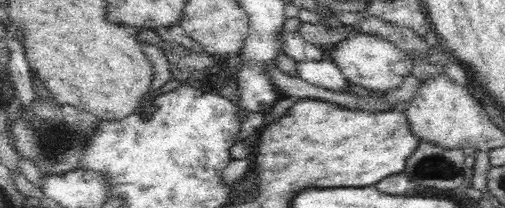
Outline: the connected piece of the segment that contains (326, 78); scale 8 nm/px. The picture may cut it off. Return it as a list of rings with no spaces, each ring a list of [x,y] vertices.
[[[330,57],[317,61],[296,61],[296,70],[302,80],[318,87],[338,92],[349,92],[351,83]]]

